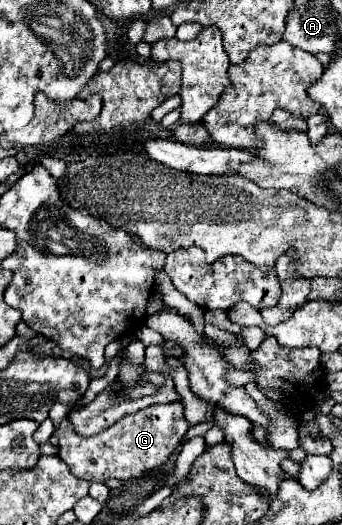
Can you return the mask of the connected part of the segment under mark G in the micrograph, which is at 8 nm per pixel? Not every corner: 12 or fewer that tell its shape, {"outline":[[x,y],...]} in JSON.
{"outline":[[180,402],[88,438],[64,416],[60,456],[82,480],[140,478],[190,426]]}

